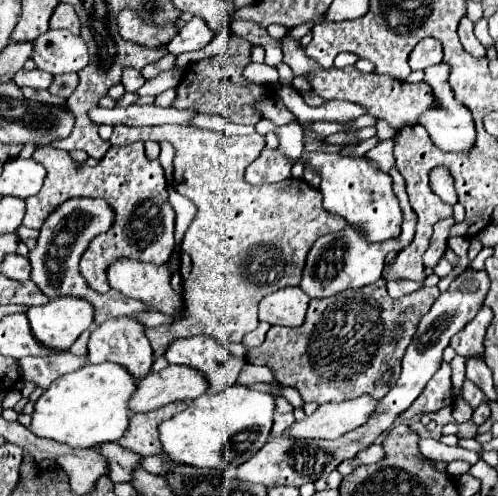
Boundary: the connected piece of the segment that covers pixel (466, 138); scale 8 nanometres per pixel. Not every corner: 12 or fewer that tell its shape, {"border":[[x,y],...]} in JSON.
{"border":[[448,63],[428,67],[438,107],[420,117],[442,151],[470,151],[472,113],[454,101]]}

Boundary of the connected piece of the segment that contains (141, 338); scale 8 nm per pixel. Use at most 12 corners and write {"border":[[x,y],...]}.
{"border":[[134,317],[100,323],[88,361],[124,365],[136,379],[152,367],[146,327]]}

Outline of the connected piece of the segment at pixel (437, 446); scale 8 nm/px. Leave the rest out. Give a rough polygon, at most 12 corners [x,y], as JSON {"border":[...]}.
{"border":[[432,438],[420,439],[424,457],[446,464],[466,458],[476,463],[480,455]]}

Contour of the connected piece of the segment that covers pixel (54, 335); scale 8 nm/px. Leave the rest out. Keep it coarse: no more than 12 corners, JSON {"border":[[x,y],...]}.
{"border":[[72,295],[30,307],[34,337],[70,349],[94,323],[94,305]]}

